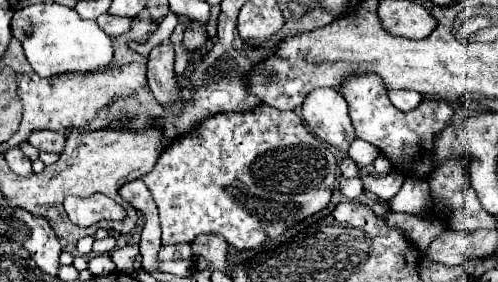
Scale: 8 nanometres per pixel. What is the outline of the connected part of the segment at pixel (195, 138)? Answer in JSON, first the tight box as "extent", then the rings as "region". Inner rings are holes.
{"extent":[143,104,337,250],"region":[[[261,104],[257,106],[255,110],[251,112],[243,112],[243,114],[237,114],[237,112],[221,112],[219,116],[209,116],[207,120],[203,120],[203,124],[199,124],[199,128],[195,128],[195,132],[187,132],[187,136],[177,136],[167,148],[165,152],[159,156],[155,168],[143,176],[143,182],[145,186],[149,188],[149,192],[153,194],[157,206],[159,206],[159,218],[161,218],[161,230],[163,230],[163,236],[161,236],[161,242],[163,246],[167,244],[177,244],[177,242],[193,242],[199,234],[205,234],[205,232],[213,232],[213,234],[221,234],[229,244],[233,244],[237,250],[251,250],[251,248],[257,248],[261,246],[267,236],[269,238],[277,238],[279,234],[283,234],[289,226],[295,226],[297,222],[301,222],[303,218],[307,216],[313,216],[317,214],[319,210],[323,210],[329,200],[331,200],[331,194],[333,194],[333,186],[335,186],[335,170],[337,170],[337,160],[333,156],[333,152],[329,148],[325,148],[327,144],[317,140],[313,134],[307,132],[307,128],[303,126],[301,118],[291,112],[291,110],[277,110],[277,108],[271,108],[267,104]]]}

